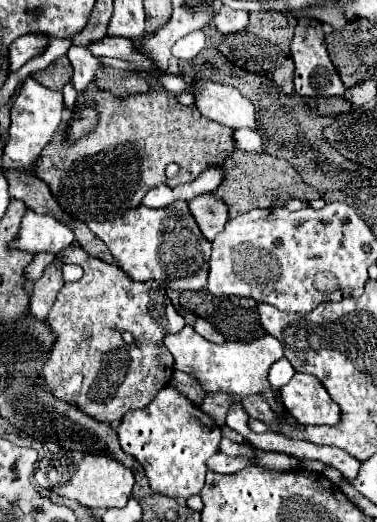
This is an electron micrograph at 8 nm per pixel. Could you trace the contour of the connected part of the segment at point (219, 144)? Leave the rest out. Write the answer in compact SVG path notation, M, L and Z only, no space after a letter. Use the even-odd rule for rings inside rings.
M91 86L85 90L85 100L83 102L95 102L99 108L99 128L91 132L91 136L85 136L77 140L73 146L63 146L63 132L65 132L65 122L61 124L57 136L45 146L45 152L41 154L37 162L35 176L45 180L53 192L53 196L59 200L61 208L69 212L69 216L89 222L89 220L113 220L123 216L127 210L133 210L141 204L143 196L157 188L159 184L169 184L171 188L179 184L193 182L205 168L223 164L235 150L235 138L233 130L225 128L221 124L215 124L213 120L205 118L197 108L187 108L177 102L175 96L167 92L157 92L151 90L149 94L137 94L131 98L115 98L113 94L93 88ZM167 164L179 164L181 174L177 178L167 178L165 168Z

